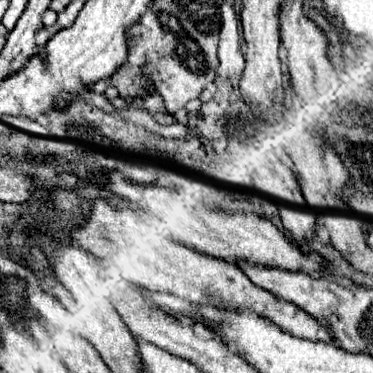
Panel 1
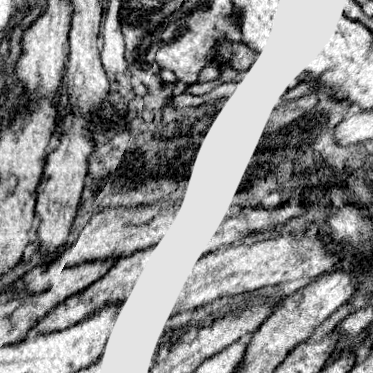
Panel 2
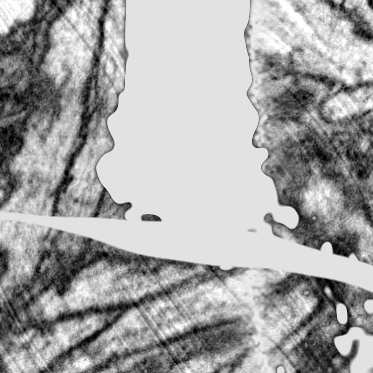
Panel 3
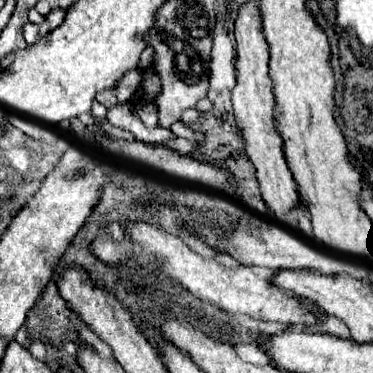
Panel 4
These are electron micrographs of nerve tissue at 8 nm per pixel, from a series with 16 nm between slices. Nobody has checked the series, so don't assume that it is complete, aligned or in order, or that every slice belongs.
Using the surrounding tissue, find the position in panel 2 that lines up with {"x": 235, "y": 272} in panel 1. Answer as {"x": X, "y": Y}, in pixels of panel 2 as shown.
{"x": 122, "y": 263}

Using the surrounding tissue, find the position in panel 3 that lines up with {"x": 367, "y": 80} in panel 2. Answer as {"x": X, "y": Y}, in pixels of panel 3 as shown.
{"x": 340, "y": 56}

